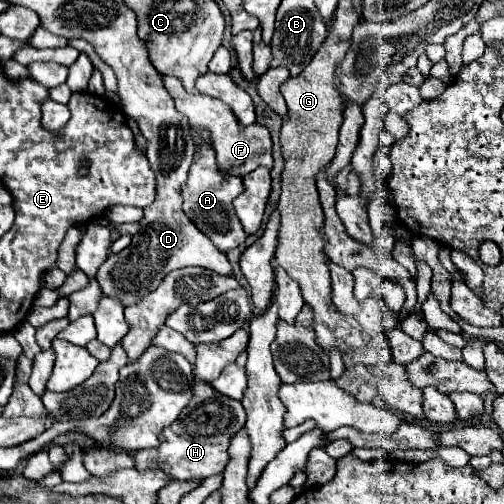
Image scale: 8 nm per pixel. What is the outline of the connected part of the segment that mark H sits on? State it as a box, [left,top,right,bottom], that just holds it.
[134,383,246,481]

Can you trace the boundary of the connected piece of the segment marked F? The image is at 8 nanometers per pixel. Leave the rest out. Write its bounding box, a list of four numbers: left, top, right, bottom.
[160,75,272,175]

